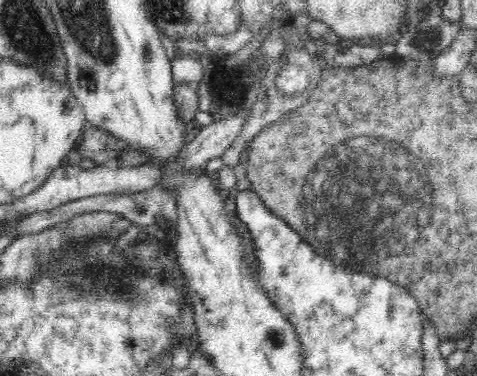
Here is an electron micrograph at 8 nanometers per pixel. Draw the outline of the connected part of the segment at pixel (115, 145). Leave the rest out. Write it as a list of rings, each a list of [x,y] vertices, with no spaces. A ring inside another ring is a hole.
[[[92,125],[81,132],[76,147],[80,158],[92,159],[96,166],[115,165],[122,148],[128,148],[124,141],[115,138],[110,132]]]

